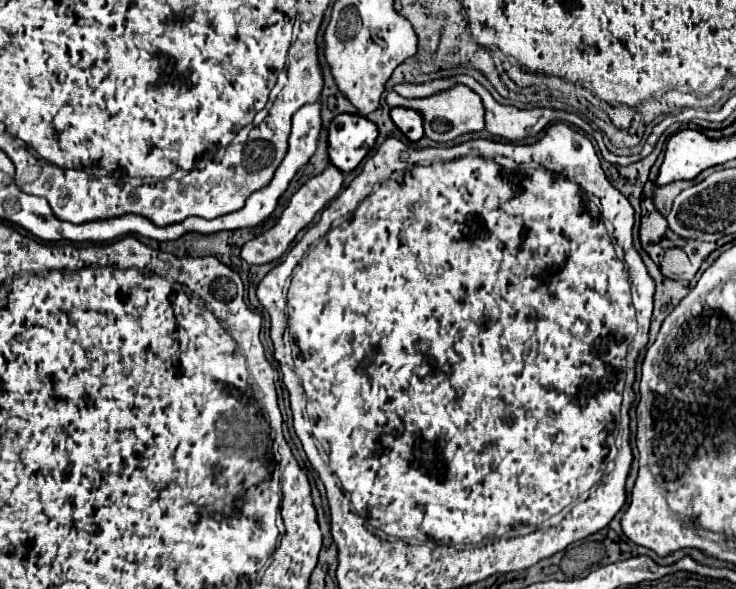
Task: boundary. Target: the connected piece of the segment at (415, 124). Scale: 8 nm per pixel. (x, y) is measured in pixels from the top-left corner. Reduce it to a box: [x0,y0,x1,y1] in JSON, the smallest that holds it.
[390,108,424,142]

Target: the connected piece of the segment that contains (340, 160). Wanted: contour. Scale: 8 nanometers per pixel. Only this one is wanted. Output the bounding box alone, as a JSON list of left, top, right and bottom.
[328,114,378,172]

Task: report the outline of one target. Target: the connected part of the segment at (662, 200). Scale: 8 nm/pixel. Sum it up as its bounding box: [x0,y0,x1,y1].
[652,166,719,216]

